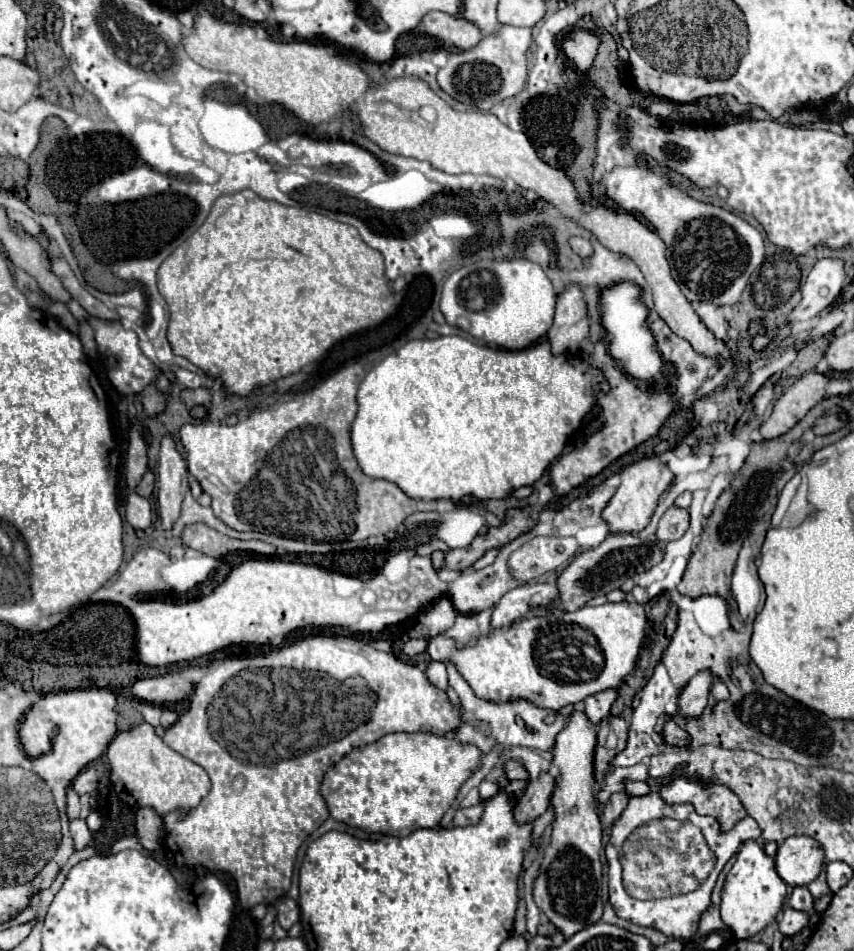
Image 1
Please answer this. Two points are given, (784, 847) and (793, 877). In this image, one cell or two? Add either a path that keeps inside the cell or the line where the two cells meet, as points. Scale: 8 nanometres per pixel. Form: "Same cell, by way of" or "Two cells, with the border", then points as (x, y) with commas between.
Same cell, by way of (786, 865)

